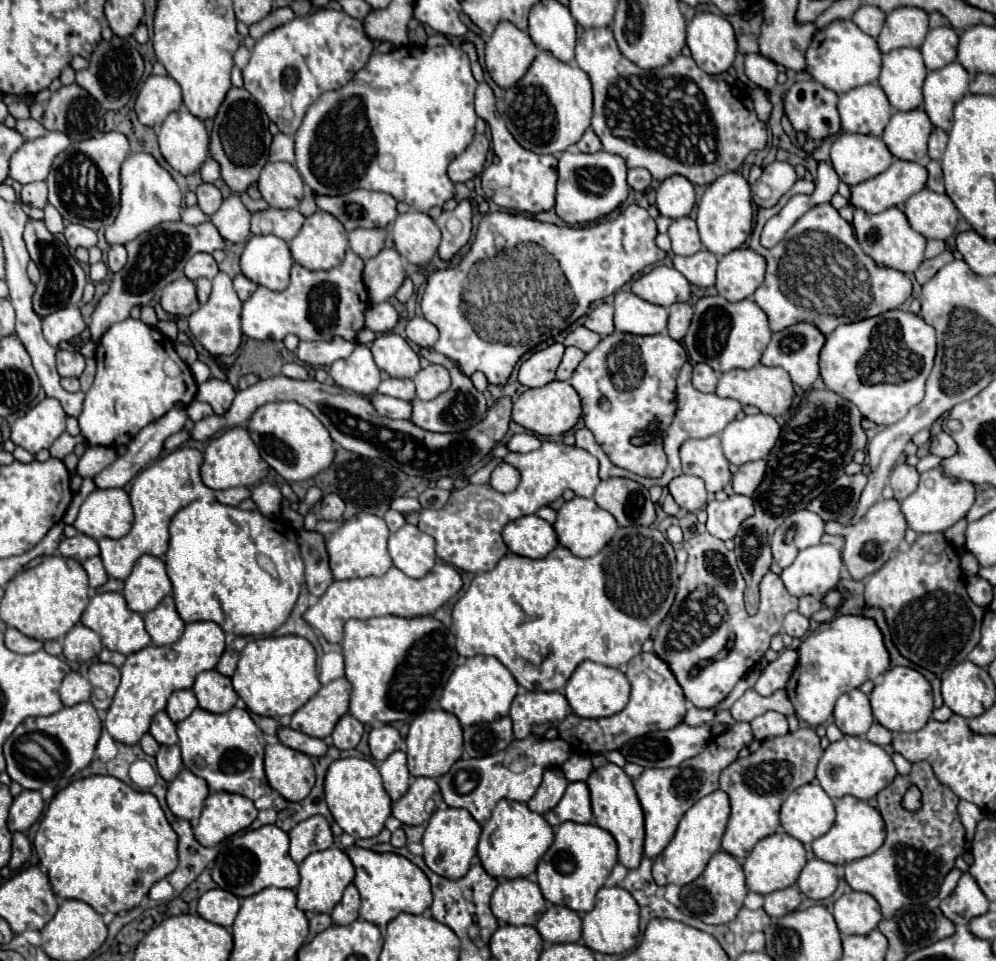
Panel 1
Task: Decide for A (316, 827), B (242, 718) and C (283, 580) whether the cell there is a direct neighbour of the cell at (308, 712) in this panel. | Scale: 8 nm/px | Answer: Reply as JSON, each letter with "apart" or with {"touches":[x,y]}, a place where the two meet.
{"A":"apart","B":"apart","C":"apart"}

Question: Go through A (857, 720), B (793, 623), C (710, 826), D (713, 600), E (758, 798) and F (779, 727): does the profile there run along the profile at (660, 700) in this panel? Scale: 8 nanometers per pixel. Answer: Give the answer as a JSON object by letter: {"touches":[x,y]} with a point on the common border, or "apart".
{"A":"apart","B":"apart","C":"apart","D":{"touches":[673,675]},"E":"apart","F":"apart"}

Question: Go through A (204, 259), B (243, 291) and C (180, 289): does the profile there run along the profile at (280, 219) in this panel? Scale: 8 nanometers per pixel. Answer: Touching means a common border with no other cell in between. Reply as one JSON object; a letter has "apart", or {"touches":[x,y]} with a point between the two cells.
{"A":"apart","B":"apart","C":"apart"}

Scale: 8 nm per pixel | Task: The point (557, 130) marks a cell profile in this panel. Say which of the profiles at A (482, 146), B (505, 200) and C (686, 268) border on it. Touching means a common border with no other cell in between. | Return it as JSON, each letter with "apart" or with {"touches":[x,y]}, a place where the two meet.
{"A":"apart","B":{"touches":[518,142]},"C":"apart"}

